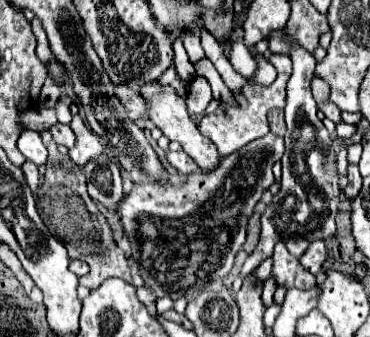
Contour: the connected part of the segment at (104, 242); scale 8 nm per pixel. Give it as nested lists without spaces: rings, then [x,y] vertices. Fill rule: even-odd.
[[[42,131],[42,141],[48,149],[48,163],[44,173],[44,183],[38,189],[38,213],[48,227],[48,231],[66,245],[72,259],[78,257],[88,263],[90,271],[88,275],[80,277],[80,283],[86,285],[90,291],[100,287],[108,277],[120,277],[124,281],[130,281],[130,269],[128,259],[124,251],[114,243],[112,229],[106,223],[106,217],[98,211],[96,203],[86,193],[86,179],[80,167],[72,163],[68,155],[62,155],[48,131]]]

